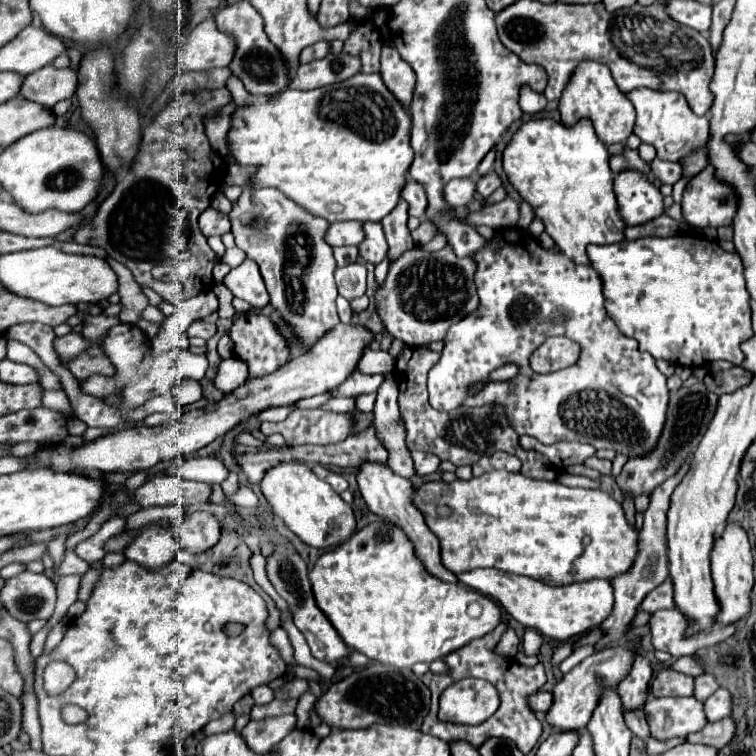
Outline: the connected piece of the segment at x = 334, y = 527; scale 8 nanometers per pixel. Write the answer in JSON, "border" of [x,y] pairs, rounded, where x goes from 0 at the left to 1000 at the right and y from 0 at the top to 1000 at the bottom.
{"border":[[[370,614],[352,624],[344,638],[347,653],[376,693],[407,722],[437,728],[455,720],[471,704],[466,669],[458,667],[429,635],[423,635],[405,614]]]}

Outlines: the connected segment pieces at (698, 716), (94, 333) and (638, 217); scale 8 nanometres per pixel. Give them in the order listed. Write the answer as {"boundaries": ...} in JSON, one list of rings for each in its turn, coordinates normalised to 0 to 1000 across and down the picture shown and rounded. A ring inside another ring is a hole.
{"boundaries":[[[[865,923],[852,931],[862,974],[884,979],[892,974],[910,974],[929,966],[937,958],[931,944],[931,929],[913,923]]],[[[114,415],[111,423],[108,423],[108,442],[119,450],[130,450],[135,442],[140,442],[140,437],[146,431],[153,431],[156,429],[156,421],[153,418],[140,418],[140,415],[130,415],[130,418],[122,418],[122,415]]],[[[823,228],[812,233],[815,265],[820,286],[831,299],[854,296],[878,283],[878,267],[873,251],[844,228]]]]}

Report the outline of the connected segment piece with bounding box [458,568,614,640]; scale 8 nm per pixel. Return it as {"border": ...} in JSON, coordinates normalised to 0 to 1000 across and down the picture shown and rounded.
{"border":[[[653,751],[624,754],[608,759],[606,767],[632,780],[635,786],[653,791],[680,820],[730,847],[751,847],[780,831],[791,831],[810,812],[812,804],[812,778],[804,767],[778,767],[751,775],[728,775],[714,772],[712,767],[698,767],[698,762],[683,762]]]}

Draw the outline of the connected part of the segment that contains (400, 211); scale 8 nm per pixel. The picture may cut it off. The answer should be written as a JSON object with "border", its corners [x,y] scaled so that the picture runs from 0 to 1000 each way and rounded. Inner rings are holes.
{"border":[[[529,265],[529,270],[513,286],[508,286],[508,291],[503,294],[508,302],[508,310],[511,310],[513,325],[516,325],[513,328],[516,347],[526,344],[537,331],[548,328],[542,304],[537,302],[537,291],[540,291],[540,275],[537,275],[537,267]]]}

